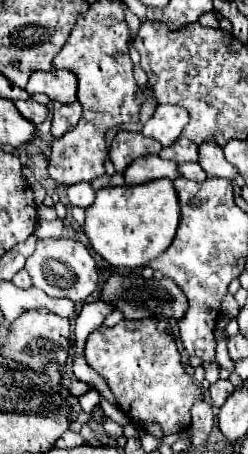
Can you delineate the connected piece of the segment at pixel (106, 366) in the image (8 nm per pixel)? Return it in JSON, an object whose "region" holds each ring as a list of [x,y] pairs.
{"region":[[[154,318],[120,320],[114,328],[98,326],[94,332],[90,332],[86,340],[86,360],[106,380],[120,410],[140,428],[144,428],[146,424],[158,424],[166,436],[184,432],[190,426],[192,404],[204,398],[202,388],[186,372],[186,366],[182,364],[182,356],[178,352],[176,342],[168,334],[168,330]]]}

